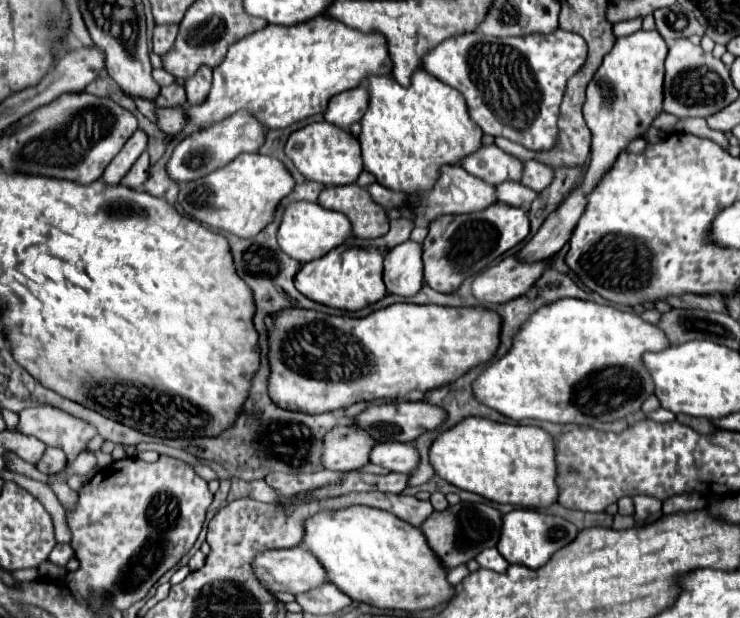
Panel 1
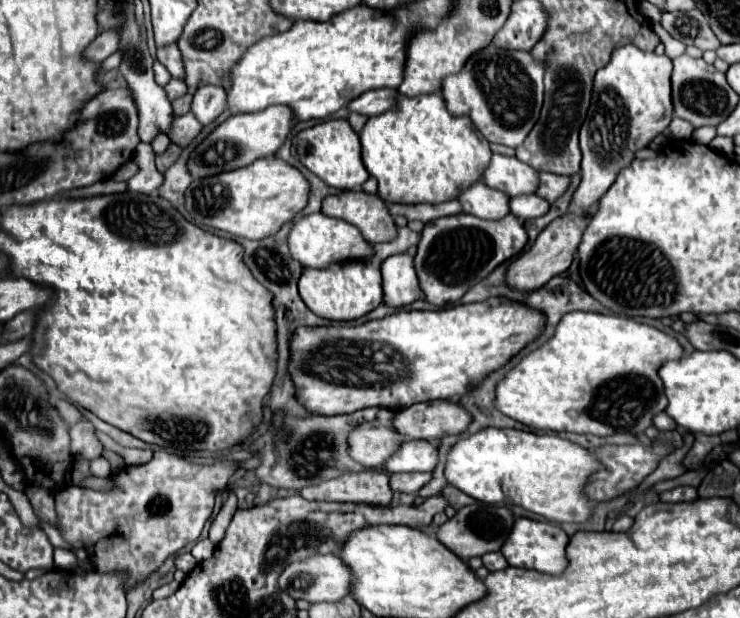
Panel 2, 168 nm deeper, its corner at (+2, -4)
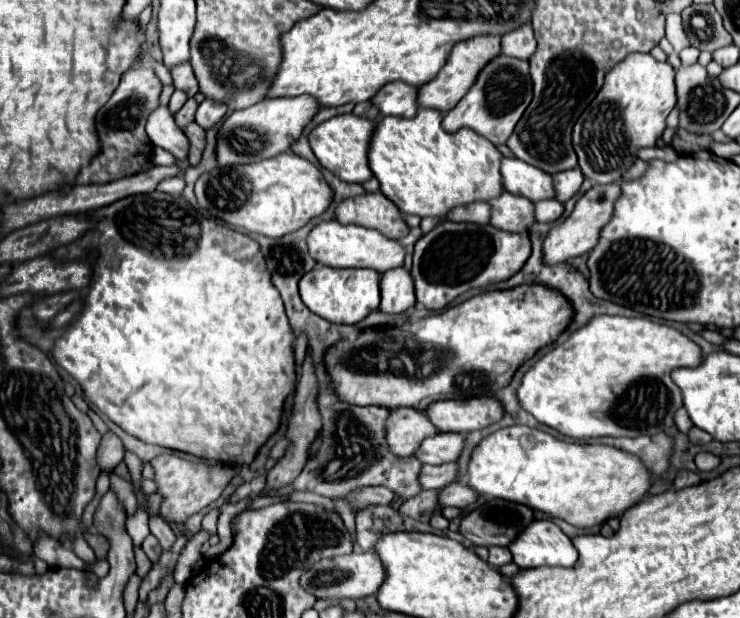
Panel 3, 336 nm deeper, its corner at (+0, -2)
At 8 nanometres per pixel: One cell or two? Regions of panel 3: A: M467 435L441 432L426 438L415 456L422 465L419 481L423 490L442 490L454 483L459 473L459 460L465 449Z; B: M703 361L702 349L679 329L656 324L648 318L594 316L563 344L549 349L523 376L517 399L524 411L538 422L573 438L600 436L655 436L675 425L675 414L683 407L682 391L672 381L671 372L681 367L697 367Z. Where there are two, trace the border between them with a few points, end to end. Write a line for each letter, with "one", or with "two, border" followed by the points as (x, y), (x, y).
A: two, border (456, 462), (424, 463), (422, 465)
B: one

